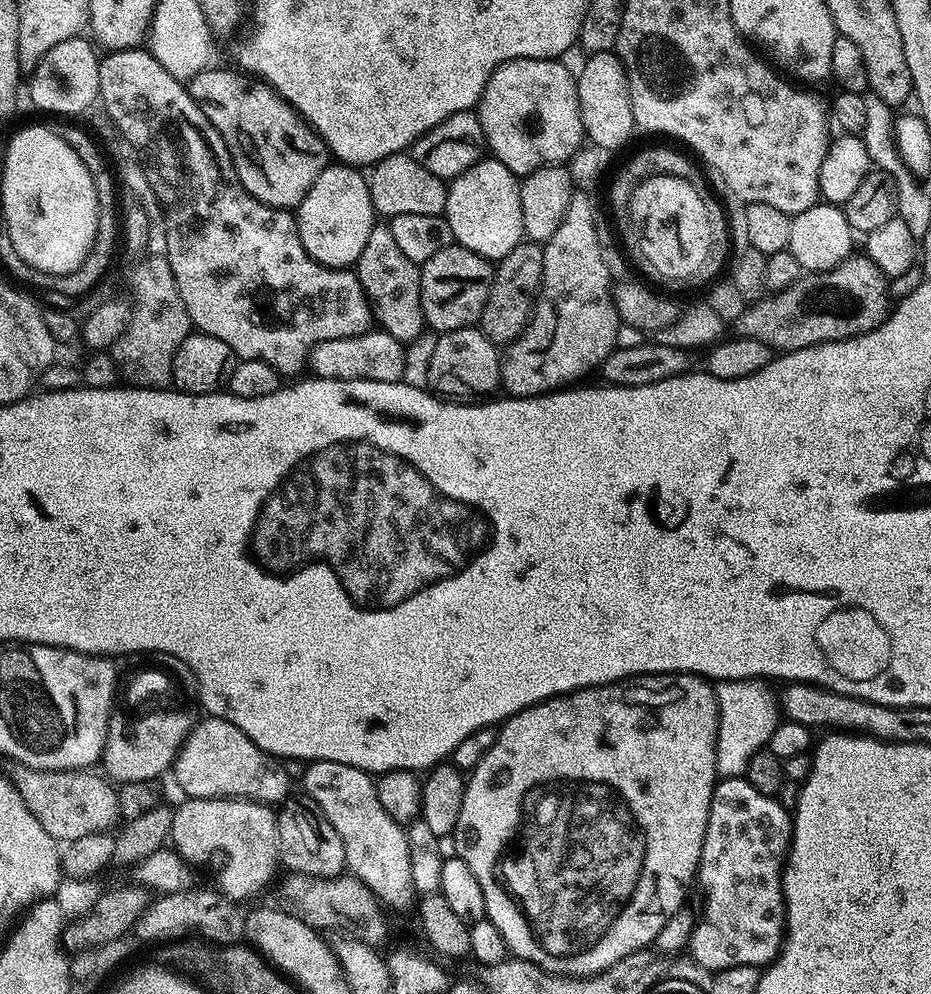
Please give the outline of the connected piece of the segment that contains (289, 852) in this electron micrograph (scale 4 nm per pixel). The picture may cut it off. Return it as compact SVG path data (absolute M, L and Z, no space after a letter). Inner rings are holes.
M285 800L278 808L276 829L280 839L280 862L285 869L288 867L289 873L331 880L345 871L346 850L342 846L342 838L312 800Z

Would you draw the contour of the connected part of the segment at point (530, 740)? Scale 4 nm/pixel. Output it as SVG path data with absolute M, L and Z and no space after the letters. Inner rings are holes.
M669 672L662 676L633 676L631 680L621 680L615 684L603 684L597 688L579 688L578 691L568 692L565 696L552 696L549 700L543 700L541 704L535 704L522 710L518 715L511 716L509 720L505 720L503 724L499 725L496 741L494 746L490 746L490 750L486 750L486 758L482 758L482 762L478 762L478 766L467 773L464 797L462 798L462 814L458 814L458 826L454 833L454 841L456 840L454 852L455 855L462 858L462 862L466 862L466 866L470 866L474 878L478 878L478 883L482 886L482 894L486 896L486 910L488 911L486 918L490 922L494 922L494 926L498 926L498 934L502 934L509 953L515 959L525 960L554 976L596 976L599 972L604 972L610 966L614 966L614 962L622 962L622 958L635 952L645 951L649 946L655 945L662 926L666 926L666 922L670 922L673 914L685 907L684 895L687 894L691 884L693 887L698 876L702 842L710 814L710 802L718 779L716 735L718 734L719 721L720 711L716 701L716 690L709 681L705 680L703 676L694 675L692 672Z

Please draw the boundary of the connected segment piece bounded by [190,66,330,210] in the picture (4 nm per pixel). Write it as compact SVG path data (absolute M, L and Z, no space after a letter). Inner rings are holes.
M216 67L197 74L190 82L190 91L202 114L222 134L241 186L271 208L299 208L318 174L330 163L324 140L267 84Z

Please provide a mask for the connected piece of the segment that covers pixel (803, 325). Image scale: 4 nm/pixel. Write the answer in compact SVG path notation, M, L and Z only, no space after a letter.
M853 254L836 268L828 272L805 275L797 284L785 292L761 298L744 312L740 324L743 335L754 338L781 353L793 352L799 348L809 348L815 344L825 344L831 340L845 340L851 336L860 336L884 323L884 317L890 311L889 281L867 255Z

